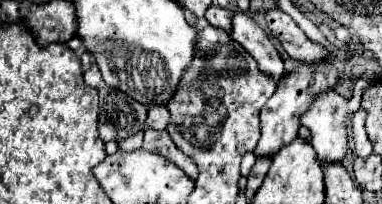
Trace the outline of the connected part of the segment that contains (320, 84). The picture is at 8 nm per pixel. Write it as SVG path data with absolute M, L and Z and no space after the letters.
M321 61L317 65L299 65L295 73L289 73L289 77L285 77L285 81L279 81L277 91L261 109L261 139L257 147L253 149L255 157L273 157L285 145L297 139L297 129L301 125L299 123L301 113L309 109L309 105L313 103L313 97L317 97L315 93L333 89L335 83L337 83L337 69L333 67L331 61Z

